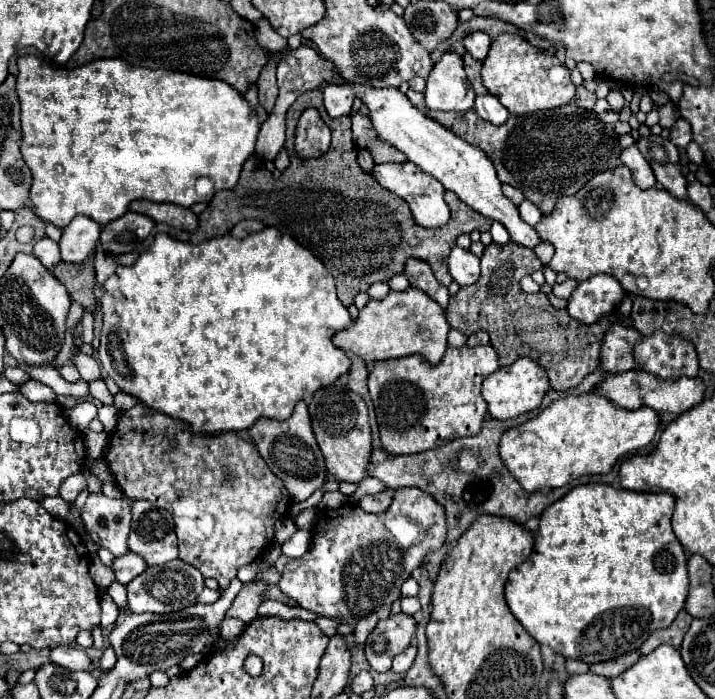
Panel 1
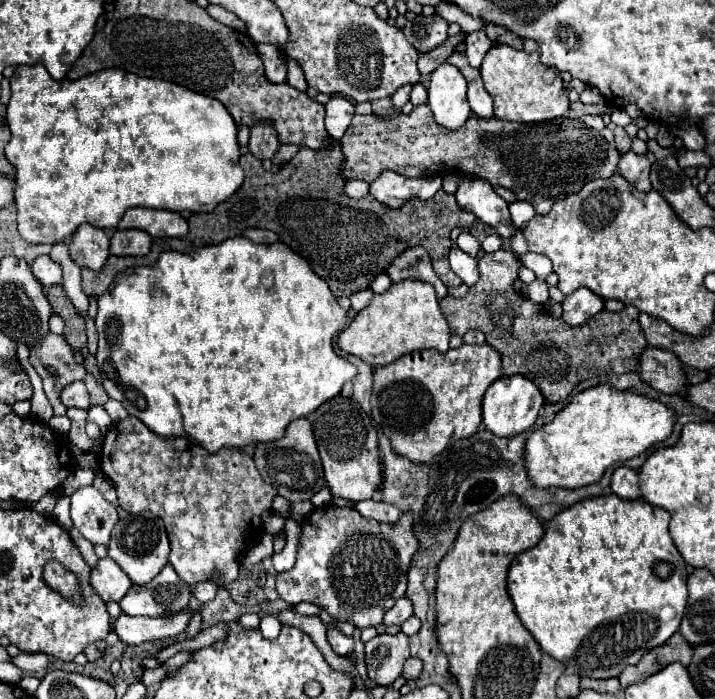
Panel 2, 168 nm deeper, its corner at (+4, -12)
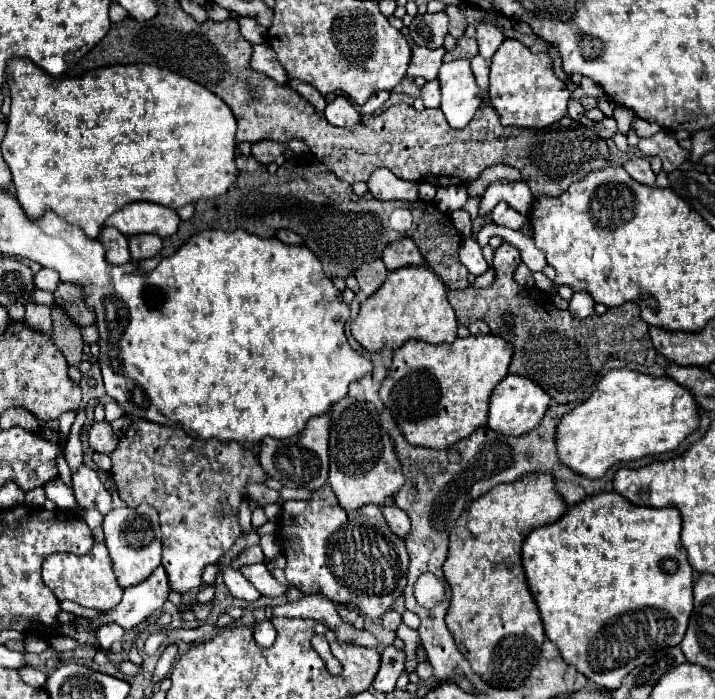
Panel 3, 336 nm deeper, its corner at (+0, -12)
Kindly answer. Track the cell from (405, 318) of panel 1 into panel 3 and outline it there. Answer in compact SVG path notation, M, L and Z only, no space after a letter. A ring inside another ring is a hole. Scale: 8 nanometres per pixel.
M409 266L389 272L381 288L361 304L357 318L351 322L351 334L367 352L397 350L411 338L429 344L451 344L457 338L457 318L447 300L447 286L429 266Z

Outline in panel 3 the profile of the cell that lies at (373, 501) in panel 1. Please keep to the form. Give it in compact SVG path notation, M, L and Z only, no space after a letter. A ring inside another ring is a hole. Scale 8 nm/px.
M385 504L383 508L383 514L385 514L385 520L387 520L387 524L389 524L389 528L399 536L399 538L407 538L407 534L409 534L409 516L401 510L401 508L397 508L395 504Z

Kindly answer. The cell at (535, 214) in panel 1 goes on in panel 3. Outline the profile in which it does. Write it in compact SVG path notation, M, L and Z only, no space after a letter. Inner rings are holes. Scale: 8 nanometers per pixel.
M497 180L485 188L485 192L481 196L481 204L479 204L479 214L481 216L491 214L491 210L499 202L507 202L517 212L529 214L531 204L533 204L533 196L531 196L531 190L527 188L525 180L519 180L519 182Z

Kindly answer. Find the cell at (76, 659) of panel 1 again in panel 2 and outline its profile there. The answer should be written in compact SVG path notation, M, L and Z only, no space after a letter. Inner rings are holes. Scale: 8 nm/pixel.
M21 652L19 656L11 658L11 662L25 670L25 672L39 672L39 670L45 670L49 666L49 658L43 656L43 654L27 654L27 652Z

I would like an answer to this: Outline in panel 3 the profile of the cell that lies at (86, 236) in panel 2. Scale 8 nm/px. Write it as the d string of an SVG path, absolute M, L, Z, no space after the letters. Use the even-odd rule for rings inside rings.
M103 228L99 240L105 244L109 264L125 264L127 260L131 260L127 236L123 236L117 228Z

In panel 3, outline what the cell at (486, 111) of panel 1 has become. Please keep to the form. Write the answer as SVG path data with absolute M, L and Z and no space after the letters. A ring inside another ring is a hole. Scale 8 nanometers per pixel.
M479 54L471 60L471 68L473 68L473 74L475 74L477 86L481 90L485 90L489 86L489 66L491 66L491 62L483 60L483 56L479 56Z

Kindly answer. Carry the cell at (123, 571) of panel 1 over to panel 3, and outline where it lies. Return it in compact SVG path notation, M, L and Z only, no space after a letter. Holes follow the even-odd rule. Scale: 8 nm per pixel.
M95 542L95 546L91 548L91 552L87 552L87 556L51 554L43 564L43 582L53 590L53 594L59 600L73 600L79 606L103 612L115 608L123 596L123 590L119 588L111 568L107 546L103 542Z

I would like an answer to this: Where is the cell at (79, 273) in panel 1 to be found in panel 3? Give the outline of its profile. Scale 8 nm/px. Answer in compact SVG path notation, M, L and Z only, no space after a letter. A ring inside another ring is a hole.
M52 306L51 316L54 344L63 352L67 364L77 368L81 364L81 354L83 354L81 328L75 322L71 322L71 318L59 306Z

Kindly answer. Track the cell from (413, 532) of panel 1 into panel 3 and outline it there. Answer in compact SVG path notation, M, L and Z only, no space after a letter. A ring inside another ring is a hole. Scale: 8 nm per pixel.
M329 484L315 490L309 500L287 500L281 504L281 516L277 522L277 542L287 558L285 576L287 582L299 588L303 594L323 594L333 602L355 604L363 616L381 618L389 612L391 604L403 594L407 584L409 556L405 544L387 526L381 508L367 504L357 510L343 510Z

